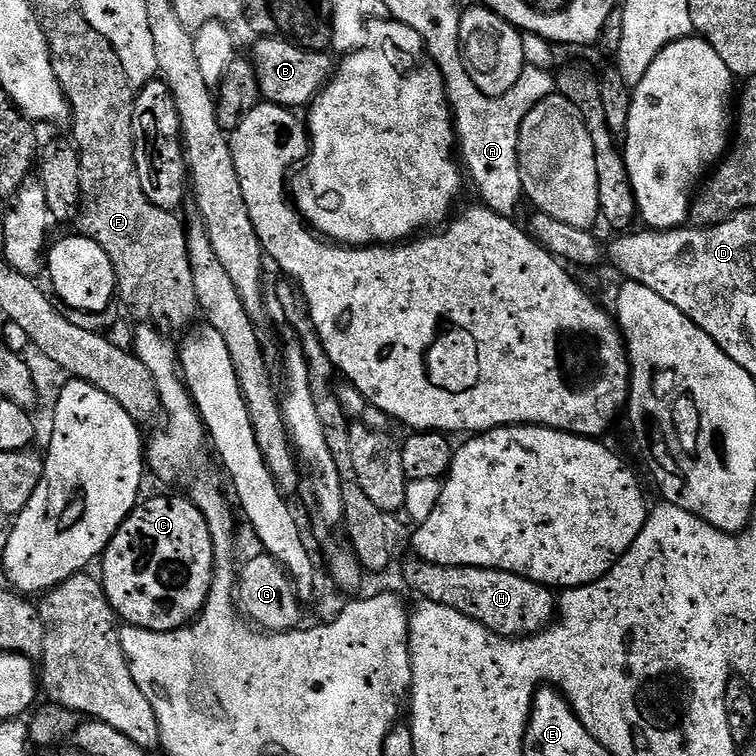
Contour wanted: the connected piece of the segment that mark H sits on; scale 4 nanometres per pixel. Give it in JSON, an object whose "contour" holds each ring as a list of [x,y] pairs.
{"contour":[[[412,558],[412,561],[404,568],[404,580],[408,583],[410,591],[420,595],[421,601],[429,600],[438,602],[442,606],[450,606],[450,610],[458,610],[466,614],[466,618],[486,626],[486,630],[499,636],[509,638],[532,636],[536,632],[543,632],[558,616],[557,597],[547,584],[539,584],[533,580],[527,580],[524,576],[513,572],[503,572],[497,568],[455,568],[428,564],[425,560]]]}

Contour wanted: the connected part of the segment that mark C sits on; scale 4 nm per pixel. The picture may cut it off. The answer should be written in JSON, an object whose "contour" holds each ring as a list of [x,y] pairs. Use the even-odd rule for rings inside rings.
{"contour":[[[156,496],[137,503],[135,510],[122,522],[120,529],[102,553],[104,593],[112,611],[125,625],[146,632],[175,632],[195,621],[204,611],[212,577],[217,569],[216,547],[210,538],[210,526],[191,500],[180,496]]]}

